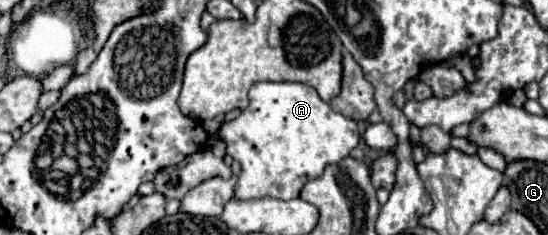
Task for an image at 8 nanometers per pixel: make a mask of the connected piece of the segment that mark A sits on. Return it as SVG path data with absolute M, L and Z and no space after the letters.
M256 83L250 89L250 105L234 121L222 123L216 137L226 143L226 151L240 163L240 175L234 187L236 199L296 199L302 187L322 175L324 167L344 159L360 141L354 119L334 111L320 99L318 91L304 83Z

